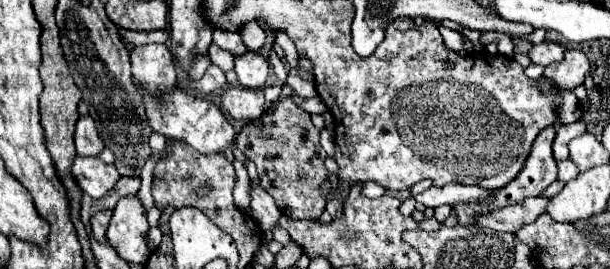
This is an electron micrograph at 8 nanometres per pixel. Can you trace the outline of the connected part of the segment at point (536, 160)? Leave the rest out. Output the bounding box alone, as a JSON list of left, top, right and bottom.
[453,126,557,226]

